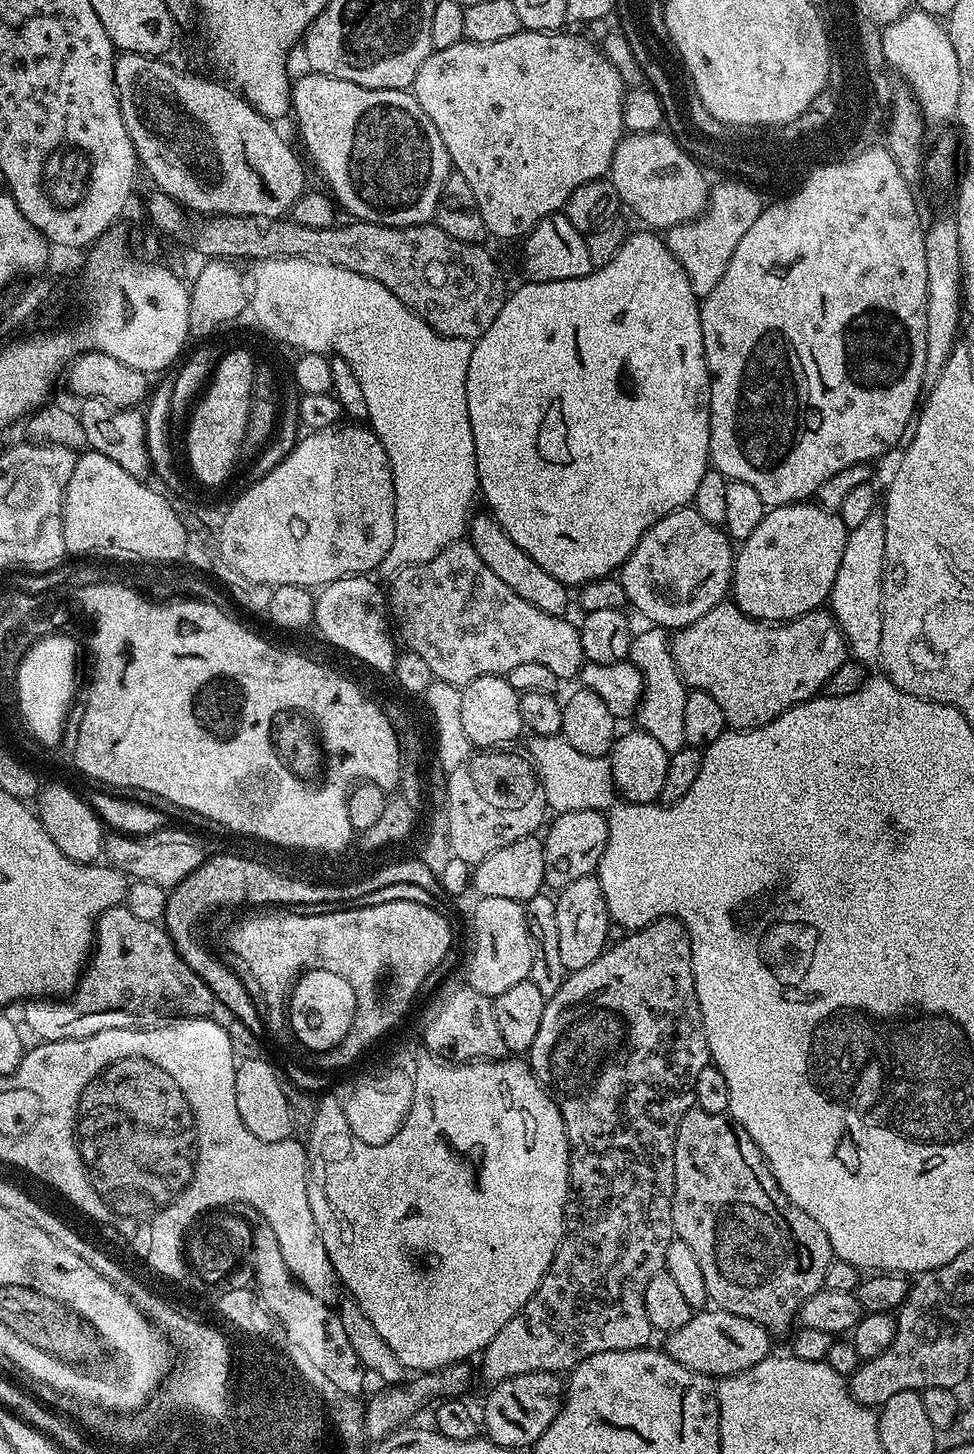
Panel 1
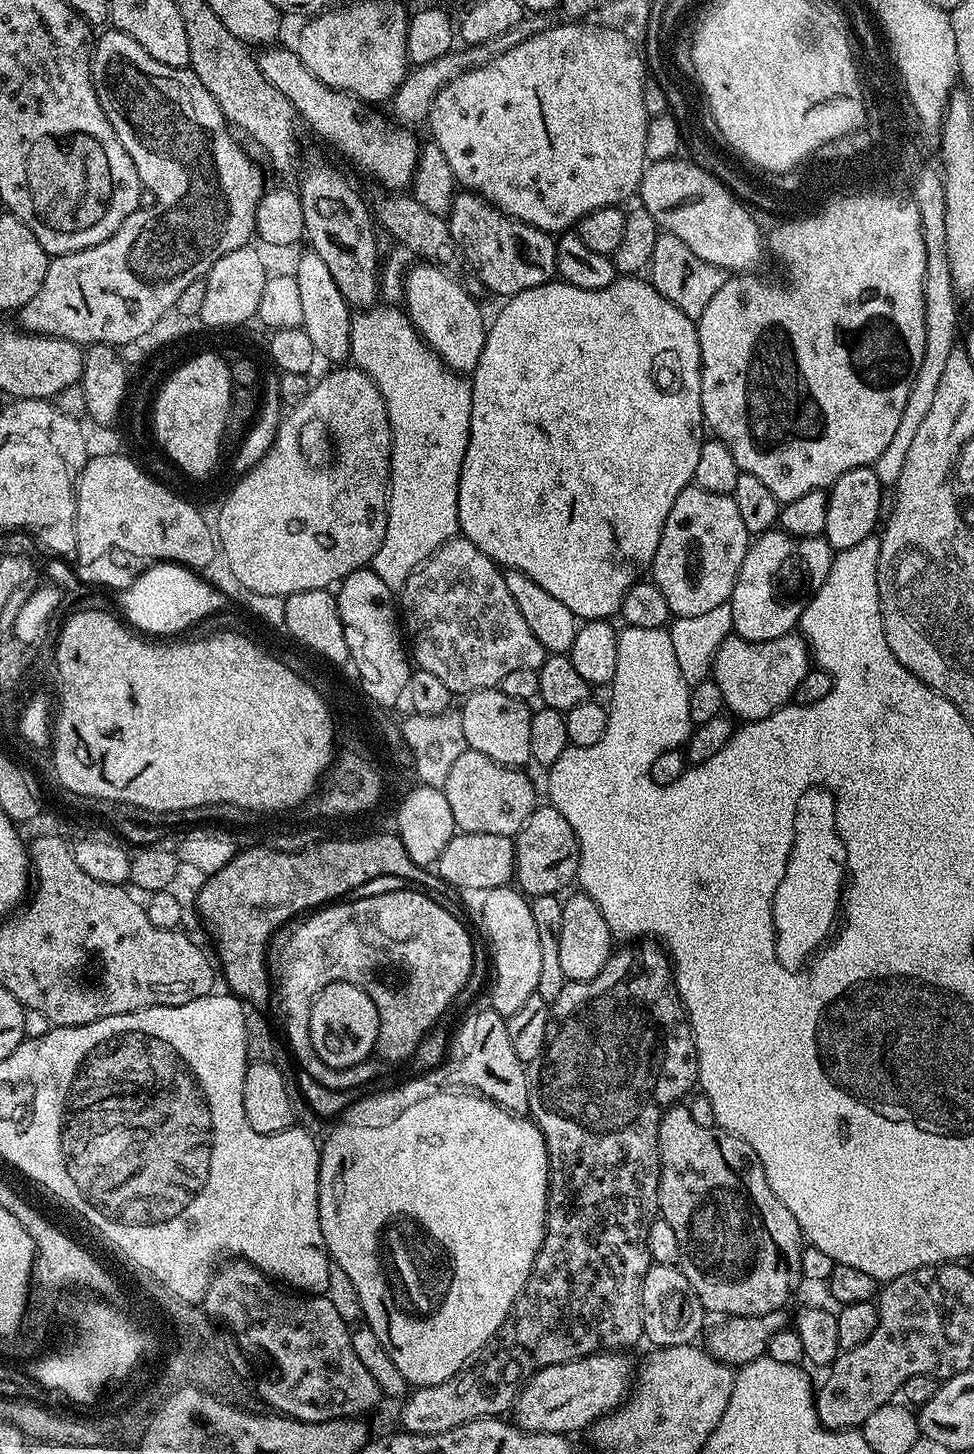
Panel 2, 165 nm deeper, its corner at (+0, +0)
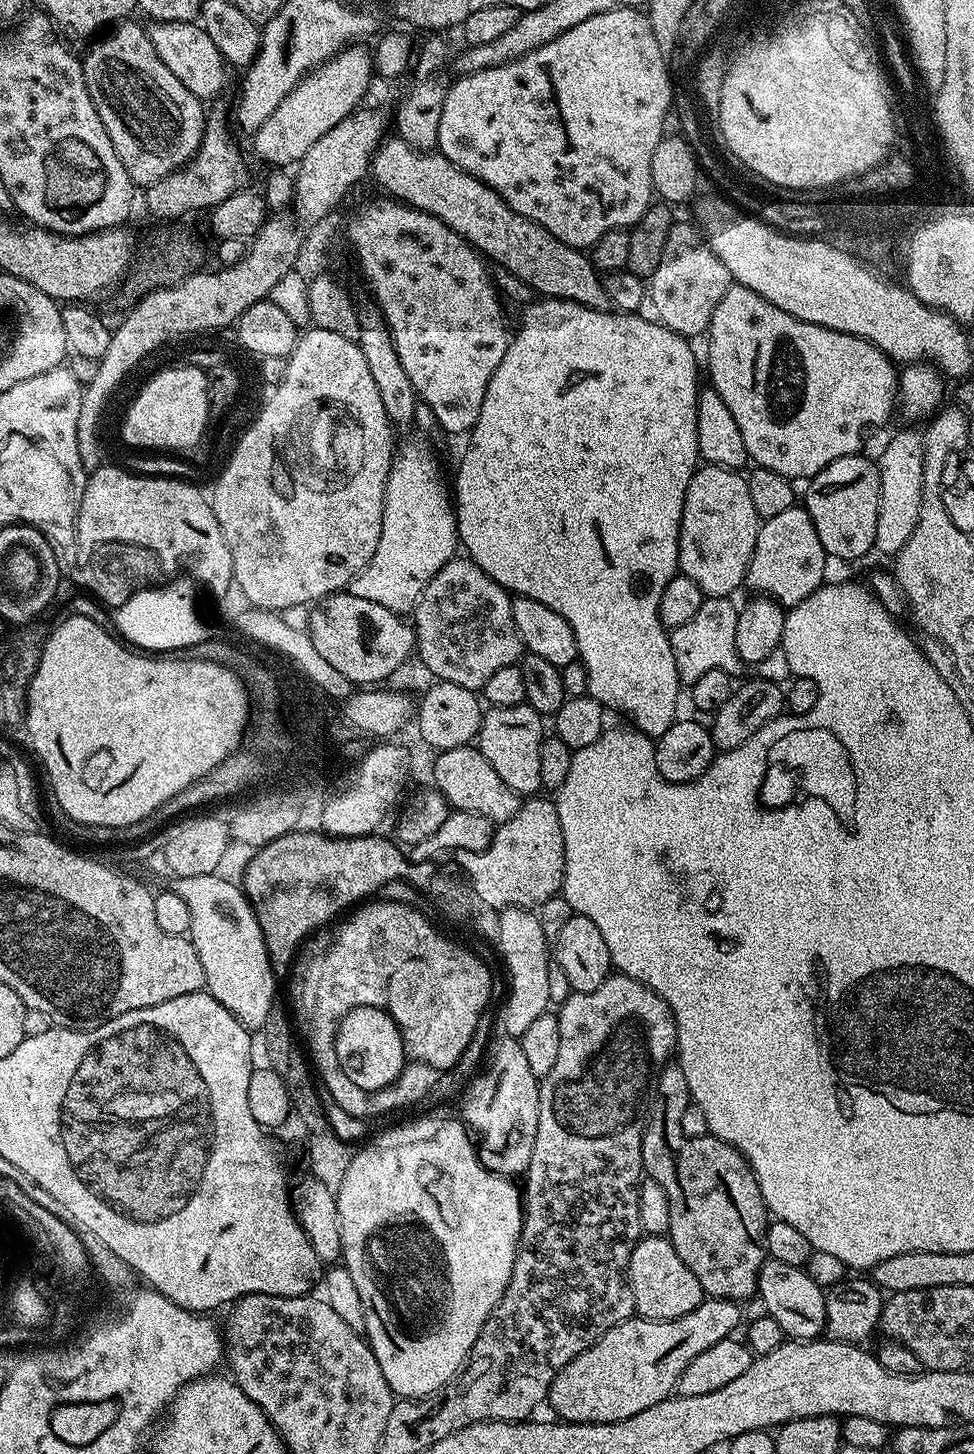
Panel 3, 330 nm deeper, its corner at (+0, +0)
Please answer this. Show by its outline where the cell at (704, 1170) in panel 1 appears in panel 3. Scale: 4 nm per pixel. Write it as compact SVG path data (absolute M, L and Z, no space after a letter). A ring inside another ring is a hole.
M672 1062L661 1068L644 1121L644 1171L666 1190L670 1206L670 1226L666 1235L674 1250L678 1250L678 1258L682 1258L682 1262L690 1266L690 1274L698 1278L705 1297L745 1302L757 1295L758 1274L766 1259L764 1236L768 1233L770 1208L762 1198L762 1190L758 1190L748 1159L737 1148L711 1134L702 1138L686 1138L686 1134L682 1134L682 1110L686 1110L689 1102L686 1074L682 1074L679 1063Z

